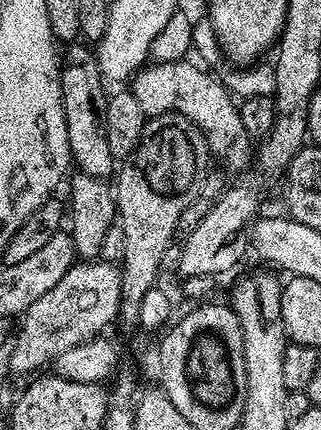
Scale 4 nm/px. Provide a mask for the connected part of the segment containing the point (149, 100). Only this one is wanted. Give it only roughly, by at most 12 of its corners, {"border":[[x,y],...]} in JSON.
{"border":[[189,61],[133,79],[148,118],[176,113],[231,170],[253,162],[236,99]]}

